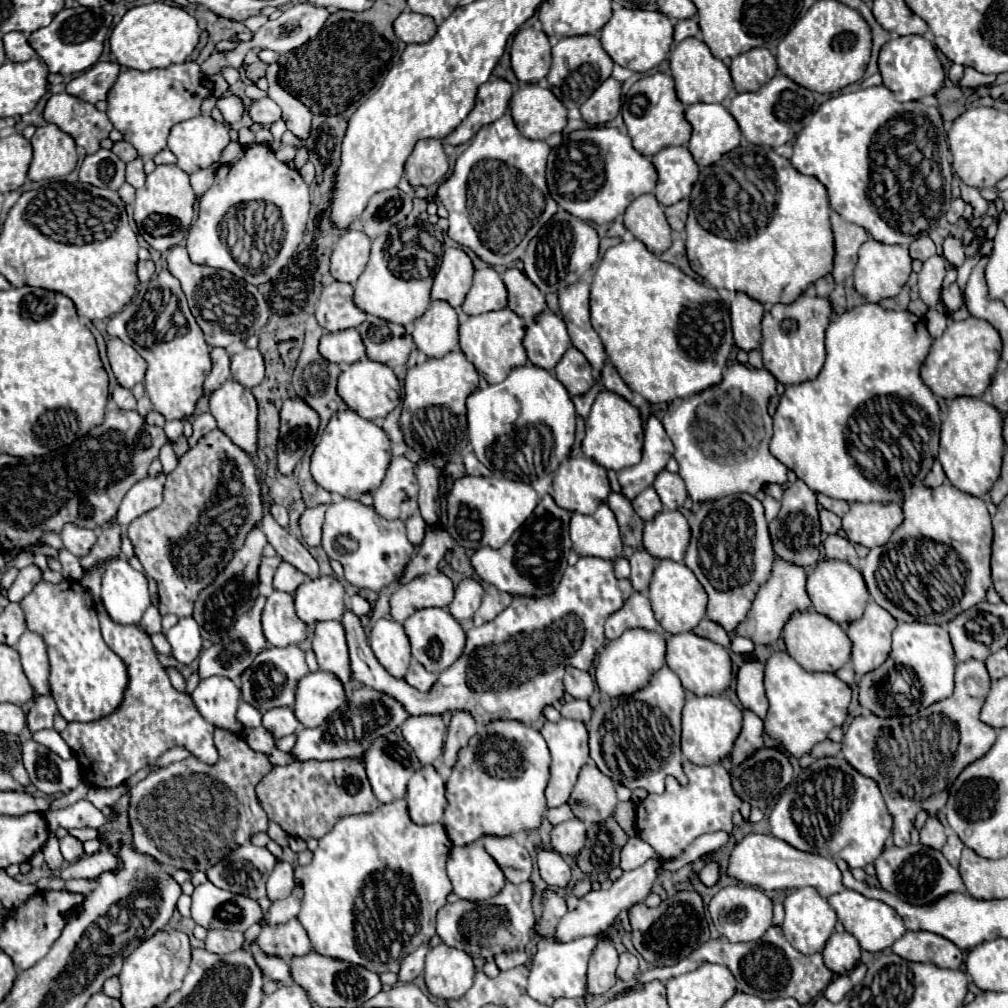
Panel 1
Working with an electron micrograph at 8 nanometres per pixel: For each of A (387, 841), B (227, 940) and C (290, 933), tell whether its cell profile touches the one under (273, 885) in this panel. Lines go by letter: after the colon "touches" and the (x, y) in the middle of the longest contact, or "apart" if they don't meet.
A: touches (293, 877)
B: apart
C: apart

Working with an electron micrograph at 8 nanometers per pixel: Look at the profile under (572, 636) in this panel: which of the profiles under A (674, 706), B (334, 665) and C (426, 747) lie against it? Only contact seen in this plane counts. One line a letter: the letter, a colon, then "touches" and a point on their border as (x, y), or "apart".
A: apart
B: touches (347, 649)
C: touches (426, 713)

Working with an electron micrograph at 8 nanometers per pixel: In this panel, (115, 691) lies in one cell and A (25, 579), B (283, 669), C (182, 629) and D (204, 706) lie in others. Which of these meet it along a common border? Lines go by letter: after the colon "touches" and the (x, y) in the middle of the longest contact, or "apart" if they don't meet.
A: touches (31, 590)
B: apart
C: apart
D: apart

